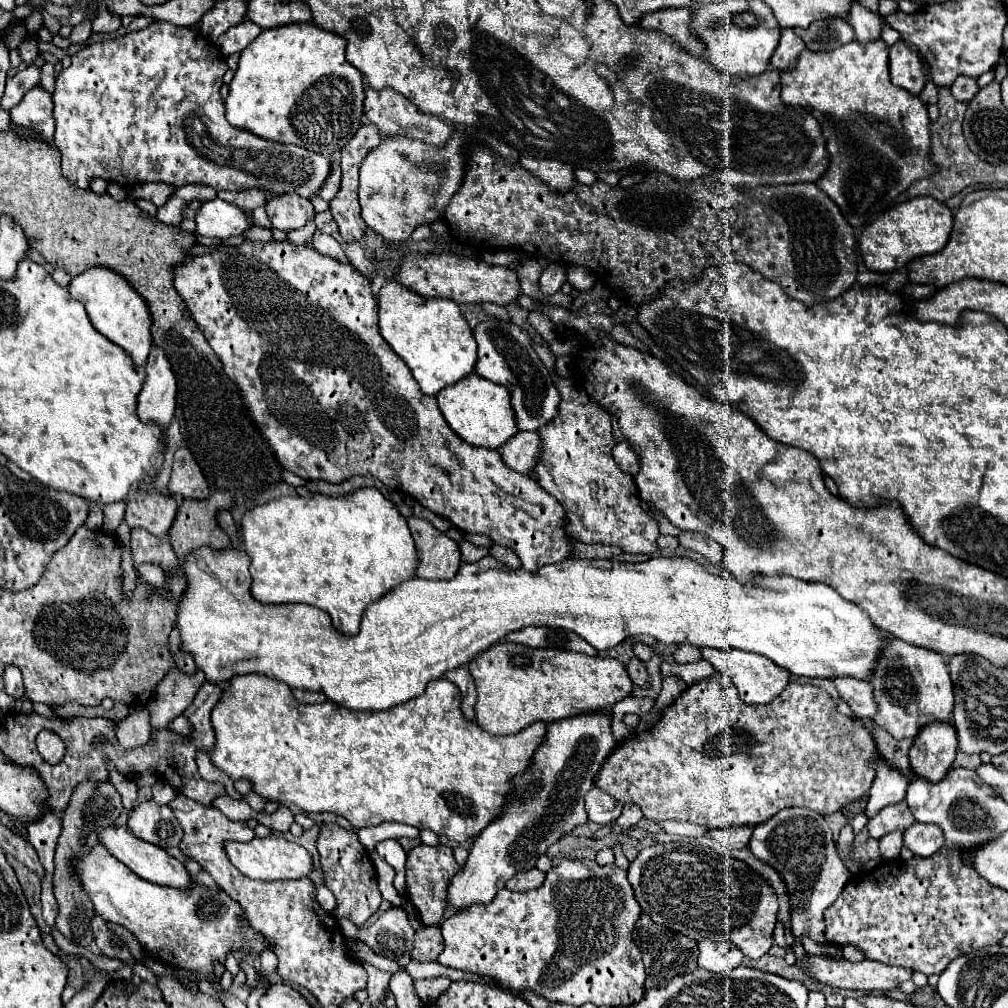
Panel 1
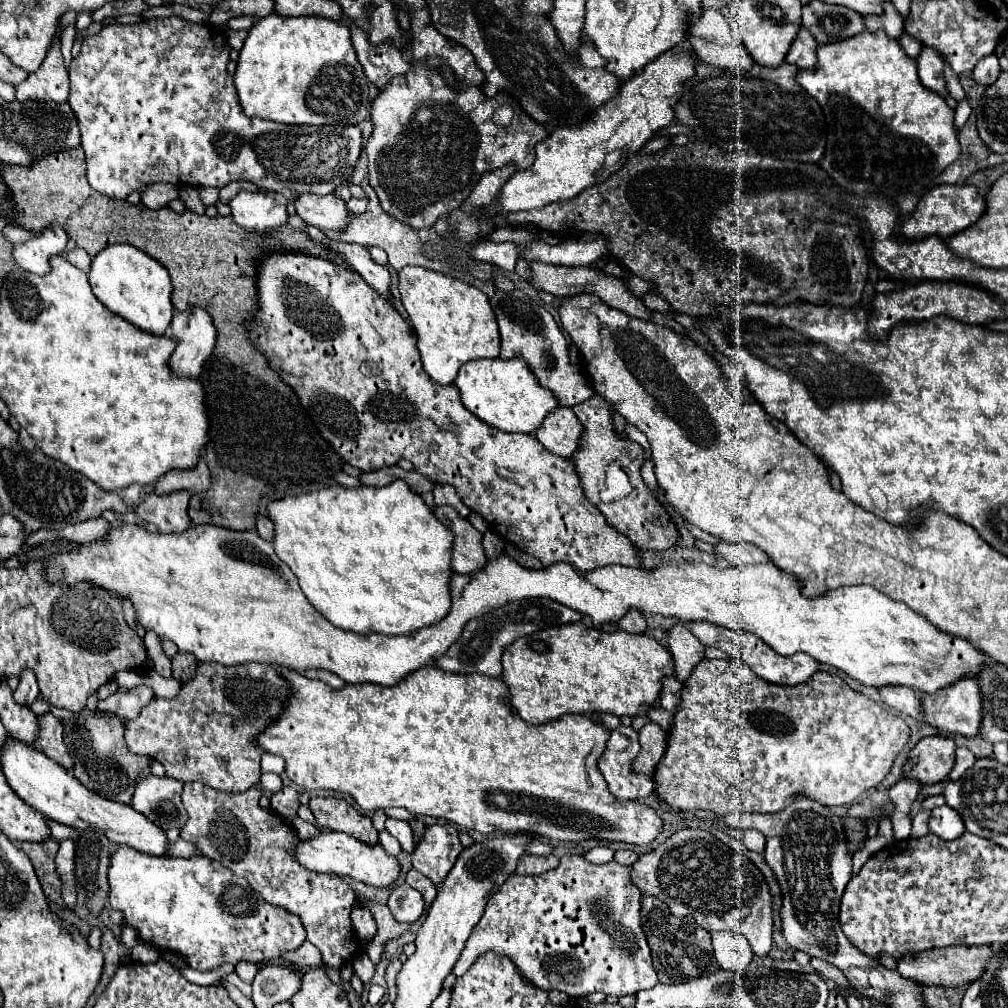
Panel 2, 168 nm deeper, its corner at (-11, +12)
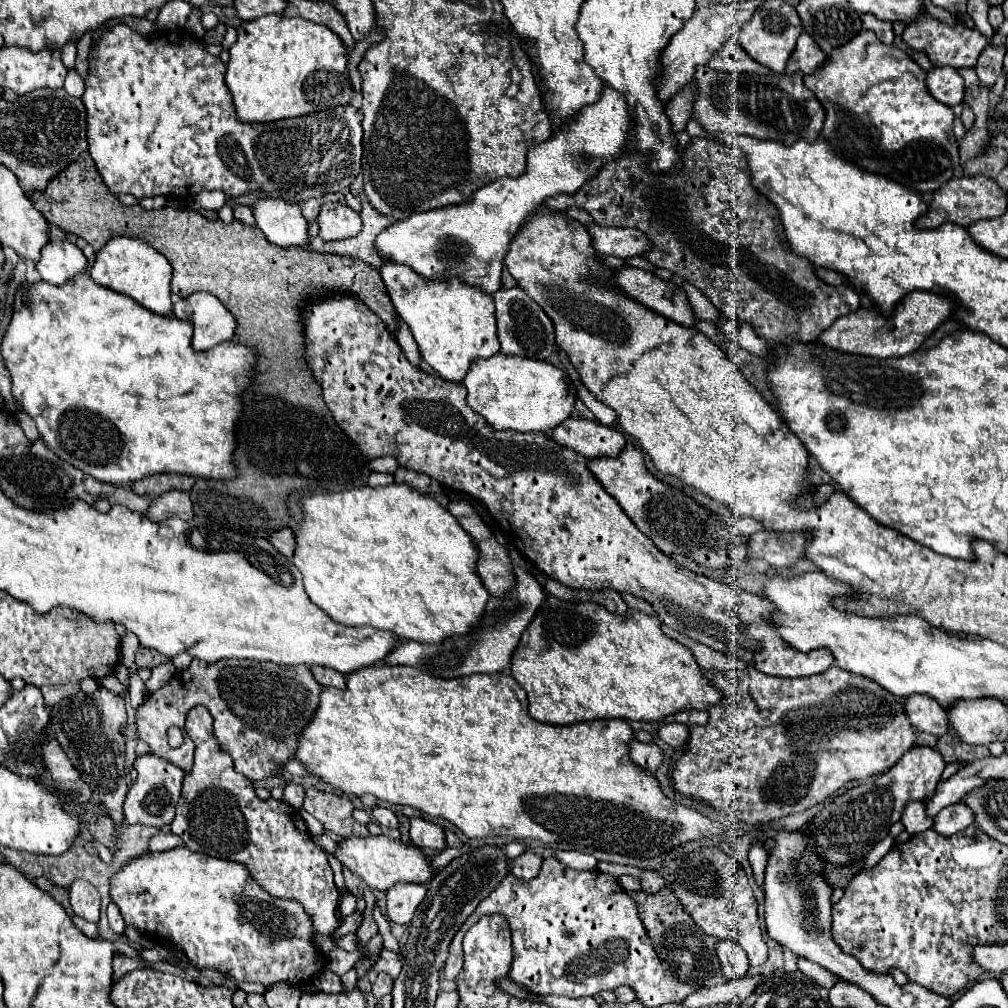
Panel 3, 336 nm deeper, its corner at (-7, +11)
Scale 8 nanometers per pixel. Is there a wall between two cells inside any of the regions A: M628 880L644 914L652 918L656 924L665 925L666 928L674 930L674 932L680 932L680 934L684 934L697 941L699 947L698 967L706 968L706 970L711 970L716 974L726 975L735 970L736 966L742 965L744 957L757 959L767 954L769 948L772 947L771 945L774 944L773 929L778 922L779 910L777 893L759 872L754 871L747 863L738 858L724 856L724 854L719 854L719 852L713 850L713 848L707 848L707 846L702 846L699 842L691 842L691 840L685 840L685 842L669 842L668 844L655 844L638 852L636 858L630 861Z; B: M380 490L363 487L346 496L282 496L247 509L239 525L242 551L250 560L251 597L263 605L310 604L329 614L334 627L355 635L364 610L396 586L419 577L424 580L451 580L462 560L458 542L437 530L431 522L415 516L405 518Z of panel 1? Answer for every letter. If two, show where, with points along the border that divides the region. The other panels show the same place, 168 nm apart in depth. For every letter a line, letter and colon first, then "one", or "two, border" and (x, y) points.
A: two, border (697, 942), (703, 939), (728, 940), (744, 956)
B: two, border (406, 518), (406, 526), (414, 541), (413, 544), (416, 550), (415, 576)

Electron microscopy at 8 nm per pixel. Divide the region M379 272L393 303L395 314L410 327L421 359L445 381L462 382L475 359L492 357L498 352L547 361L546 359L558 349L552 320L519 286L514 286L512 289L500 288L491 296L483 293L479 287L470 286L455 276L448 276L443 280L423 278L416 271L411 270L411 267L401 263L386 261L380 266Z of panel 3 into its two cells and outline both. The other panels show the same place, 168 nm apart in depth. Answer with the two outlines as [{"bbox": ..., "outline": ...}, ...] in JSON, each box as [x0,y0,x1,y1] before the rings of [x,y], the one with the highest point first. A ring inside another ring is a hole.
[{"bbox":[379,261,500,382],"outline":[[[389,261],[380,266],[379,272],[395,314],[410,327],[421,359],[441,379],[462,382],[475,359],[500,352],[493,297],[479,287],[470,286],[455,276],[443,280],[423,278],[411,267]]]},{"bbox":[492,287,557,361],"outline":[[[521,287],[500,288],[492,294],[492,297],[495,304],[500,352],[504,355],[529,356],[540,361],[547,361],[546,359],[557,351],[552,320]]]}]

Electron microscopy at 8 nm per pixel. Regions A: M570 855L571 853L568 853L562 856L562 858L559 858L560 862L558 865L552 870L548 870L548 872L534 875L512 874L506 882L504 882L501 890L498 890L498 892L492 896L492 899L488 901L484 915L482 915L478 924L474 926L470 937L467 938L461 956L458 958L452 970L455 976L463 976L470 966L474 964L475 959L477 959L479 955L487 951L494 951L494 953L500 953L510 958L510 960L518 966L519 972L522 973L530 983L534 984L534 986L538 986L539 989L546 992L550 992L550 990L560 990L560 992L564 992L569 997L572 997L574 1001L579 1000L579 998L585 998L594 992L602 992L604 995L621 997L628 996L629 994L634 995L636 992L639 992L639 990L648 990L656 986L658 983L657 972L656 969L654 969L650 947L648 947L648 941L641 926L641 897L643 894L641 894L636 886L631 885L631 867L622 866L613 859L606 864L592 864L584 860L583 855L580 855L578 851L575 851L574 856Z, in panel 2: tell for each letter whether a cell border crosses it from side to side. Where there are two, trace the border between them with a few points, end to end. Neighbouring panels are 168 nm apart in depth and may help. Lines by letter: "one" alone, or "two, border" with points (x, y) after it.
A: one

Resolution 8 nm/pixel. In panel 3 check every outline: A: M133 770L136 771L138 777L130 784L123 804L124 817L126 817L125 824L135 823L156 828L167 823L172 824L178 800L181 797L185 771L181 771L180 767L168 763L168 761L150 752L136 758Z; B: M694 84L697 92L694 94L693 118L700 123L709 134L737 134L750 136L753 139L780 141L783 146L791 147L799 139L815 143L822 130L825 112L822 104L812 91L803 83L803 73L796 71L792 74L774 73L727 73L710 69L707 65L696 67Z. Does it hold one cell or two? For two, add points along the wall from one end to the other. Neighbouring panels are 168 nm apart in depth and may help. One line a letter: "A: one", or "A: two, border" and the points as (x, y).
A: one
B: one

